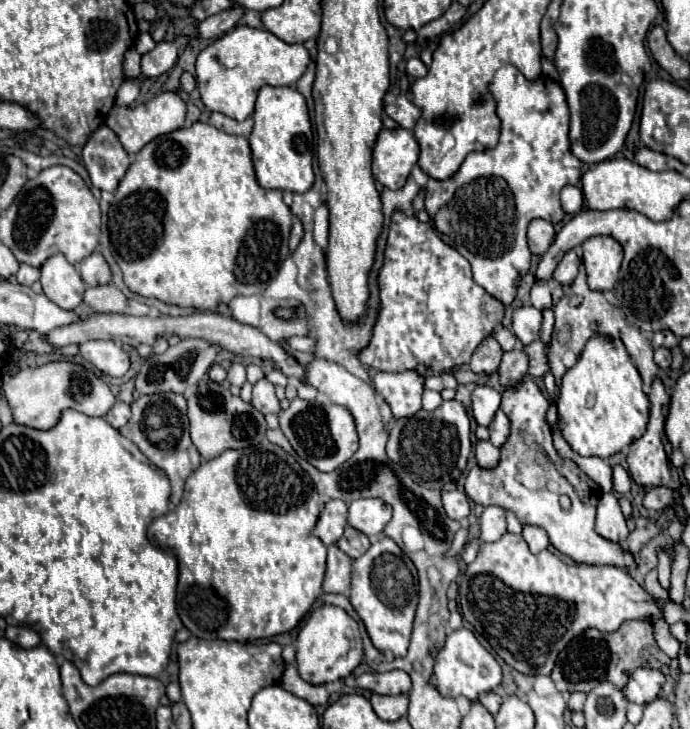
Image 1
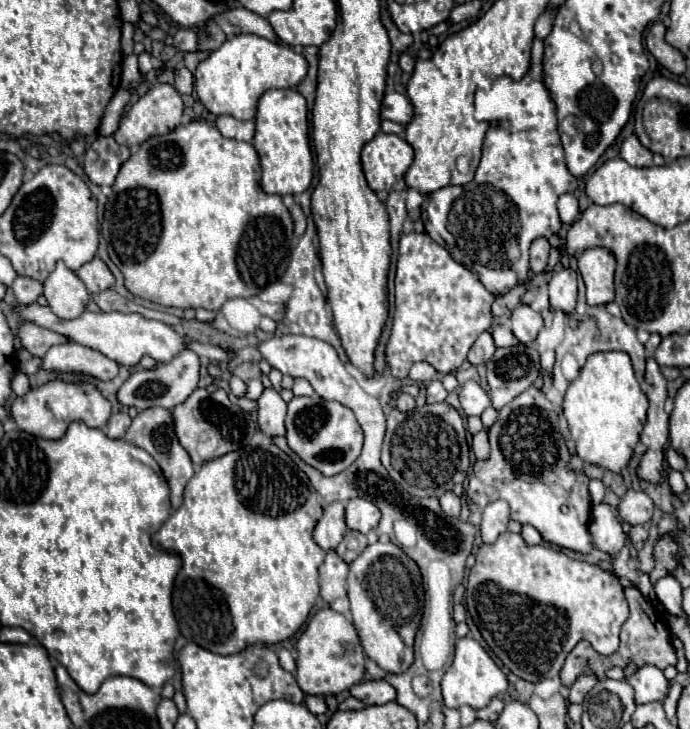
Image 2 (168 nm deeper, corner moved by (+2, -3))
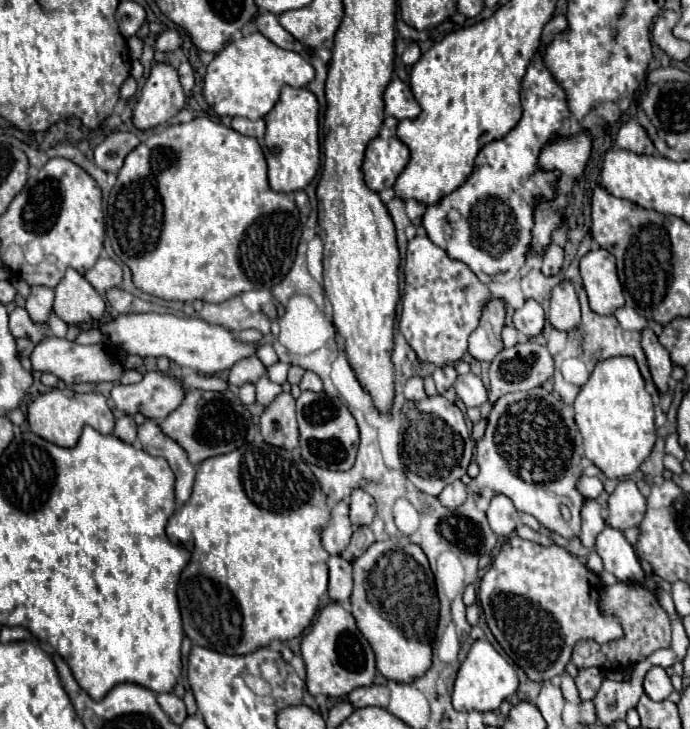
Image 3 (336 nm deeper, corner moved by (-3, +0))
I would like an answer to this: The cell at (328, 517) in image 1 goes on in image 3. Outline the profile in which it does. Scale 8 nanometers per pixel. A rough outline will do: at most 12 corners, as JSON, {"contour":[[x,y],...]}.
{"contour":[[348,503],[332,509],[322,531],[322,545],[340,555],[352,537]]}

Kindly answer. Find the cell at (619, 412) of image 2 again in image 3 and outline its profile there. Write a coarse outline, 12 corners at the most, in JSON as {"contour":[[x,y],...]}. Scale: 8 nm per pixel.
{"contour":[[632,357],[600,361],[574,401],[584,455],[632,475],[656,443]]}

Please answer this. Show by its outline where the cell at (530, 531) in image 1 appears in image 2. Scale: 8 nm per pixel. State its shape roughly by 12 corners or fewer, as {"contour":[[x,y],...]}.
{"contour":[[529,524],[523,526],[521,538],[527,546],[541,544],[541,534]]}

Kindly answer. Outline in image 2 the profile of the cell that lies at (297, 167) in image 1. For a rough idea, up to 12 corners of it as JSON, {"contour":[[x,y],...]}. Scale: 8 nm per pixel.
{"contour":[[267,90],[252,144],[267,194],[313,180],[306,99]]}

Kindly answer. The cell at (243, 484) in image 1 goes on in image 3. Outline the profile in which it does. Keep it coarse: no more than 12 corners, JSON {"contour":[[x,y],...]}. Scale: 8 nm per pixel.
{"contour":[[262,443],[198,465],[168,537],[184,633],[288,641],[328,589],[330,509]]}

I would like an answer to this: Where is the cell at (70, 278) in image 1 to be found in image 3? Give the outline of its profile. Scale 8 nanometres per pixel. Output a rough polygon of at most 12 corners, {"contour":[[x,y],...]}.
{"contour":[[74,269],[54,289],[54,313],[68,325],[100,319],[106,303]]}

